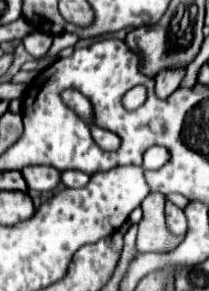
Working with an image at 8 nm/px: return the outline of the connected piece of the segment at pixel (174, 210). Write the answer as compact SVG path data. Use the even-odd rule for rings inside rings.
M166 201L166 225L174 235L184 235L186 233L186 215L180 207L176 207L170 201Z

